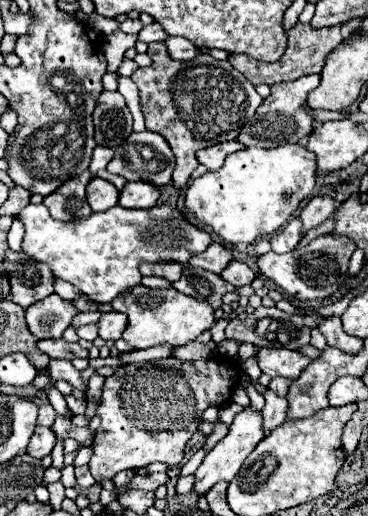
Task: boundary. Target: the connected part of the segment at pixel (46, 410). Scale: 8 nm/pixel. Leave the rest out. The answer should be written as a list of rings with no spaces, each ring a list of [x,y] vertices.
[[[30,397],[30,401],[34,401],[40,409],[38,413],[38,425],[44,425],[44,427],[50,427],[54,423],[54,417],[56,417],[56,411],[54,407],[50,405],[50,401],[46,399],[38,399],[38,397]]]

